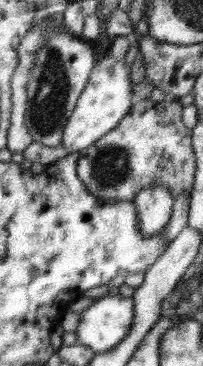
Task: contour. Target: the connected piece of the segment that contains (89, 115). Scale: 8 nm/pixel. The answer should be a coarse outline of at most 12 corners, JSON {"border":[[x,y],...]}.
{"border":[[98,60],[61,147],[91,147],[134,105],[124,60]]}

